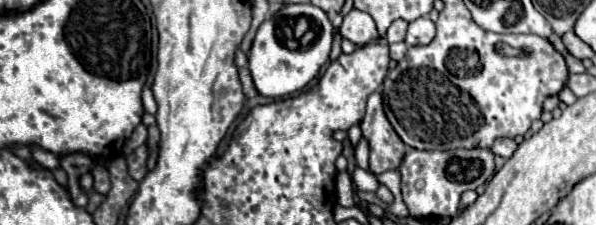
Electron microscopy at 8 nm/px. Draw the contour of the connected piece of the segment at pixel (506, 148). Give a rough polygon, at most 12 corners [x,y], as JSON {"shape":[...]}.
{"shape":[[497,139],[491,147],[495,155],[509,159],[517,149],[513,139]]}

